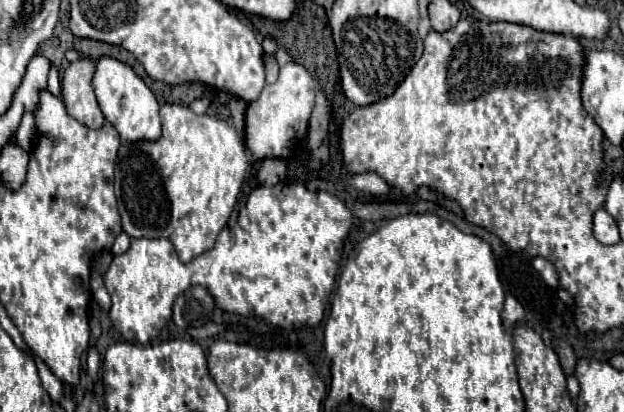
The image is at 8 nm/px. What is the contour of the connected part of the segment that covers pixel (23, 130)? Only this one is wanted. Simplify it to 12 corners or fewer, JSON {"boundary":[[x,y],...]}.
{"boundary":[[24,113],[16,144],[29,153],[37,129],[34,115]]}

